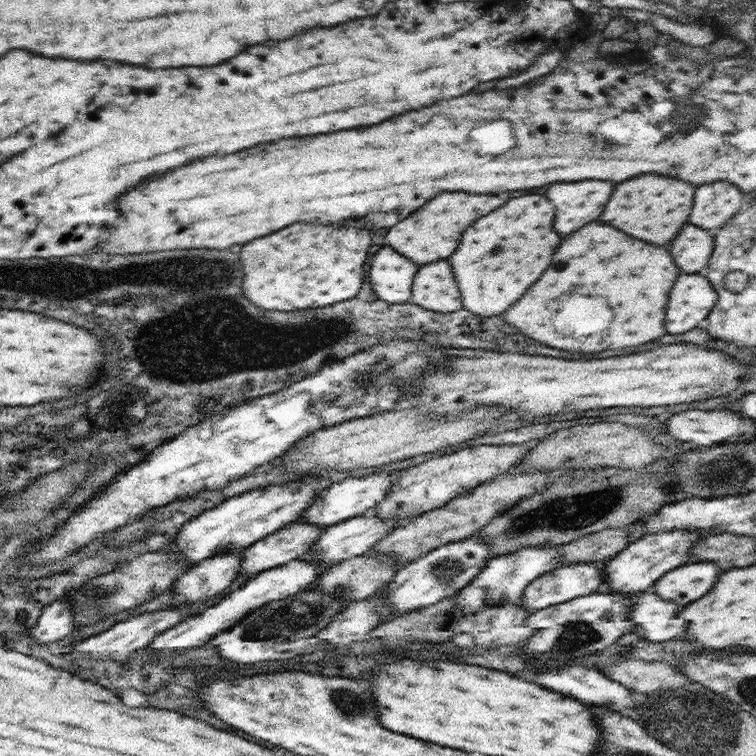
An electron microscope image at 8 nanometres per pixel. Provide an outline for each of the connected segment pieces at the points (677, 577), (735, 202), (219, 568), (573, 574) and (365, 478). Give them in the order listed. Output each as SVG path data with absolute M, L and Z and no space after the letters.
M692 561L667 572L655 583L662 600L672 600L682 610L696 598L702 598L718 578L720 570L714 562Z
M720 180L696 188L690 220L704 230L722 228L735 214L744 209L742 194L734 184Z
M235 550L188 566L173 585L175 598L189 604L214 598L240 573L242 555L242 550Z
M576 562L570 564L556 565L551 571L537 576L526 586L521 606L526 610L537 611L552 605L559 605L571 601L579 596L586 596L599 591L600 586L605 582L603 568L607 565L603 562Z
M374 471L372 475L363 473L361 476L349 476L341 482L333 483L327 489L322 489L316 493L308 508L300 513L300 521L306 521L310 525L332 526L341 521L362 516L368 509L375 508L375 504L380 502L387 493L389 486L396 481L392 474Z

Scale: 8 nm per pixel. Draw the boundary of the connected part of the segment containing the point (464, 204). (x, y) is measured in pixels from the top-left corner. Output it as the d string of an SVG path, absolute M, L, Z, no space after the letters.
M444 192L432 198L432 202L424 204L420 210L414 212L414 216L404 218L404 222L392 226L386 234L388 244L402 252L406 258L410 258L416 264L428 264L434 260L444 260L454 254L454 250L460 244L462 232L472 226L478 218L490 214L492 210L500 208L504 204L502 198L490 196L490 194L466 194L466 192Z

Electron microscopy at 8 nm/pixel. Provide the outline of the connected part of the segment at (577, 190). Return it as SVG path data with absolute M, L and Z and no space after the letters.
M602 180L551 184L546 196L556 206L556 232L570 236L584 224L598 220L610 200L614 184Z

